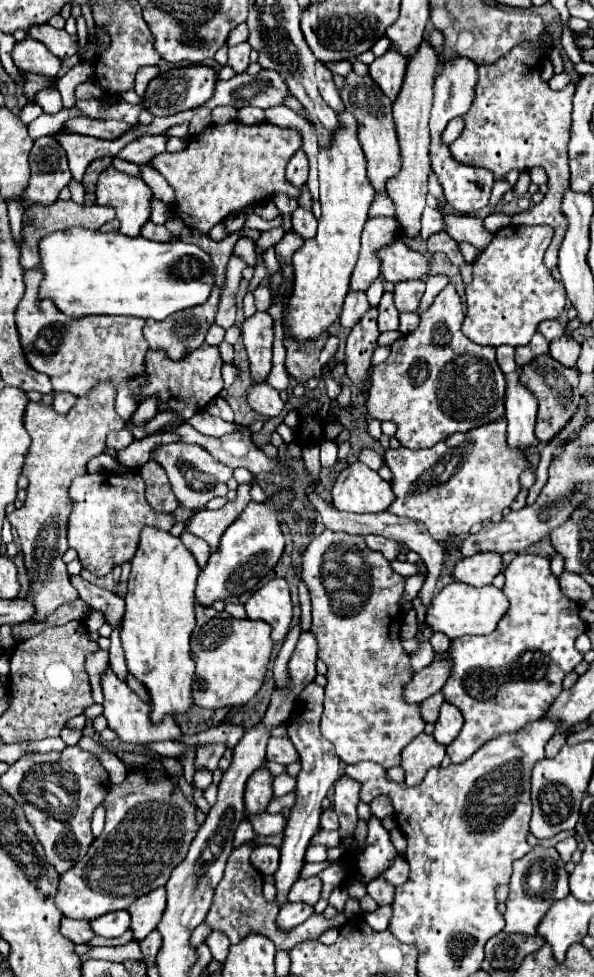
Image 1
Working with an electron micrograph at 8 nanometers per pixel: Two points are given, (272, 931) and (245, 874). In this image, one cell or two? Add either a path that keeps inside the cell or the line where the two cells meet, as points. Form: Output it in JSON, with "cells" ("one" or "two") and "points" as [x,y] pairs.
{"cells":"one","points":[[256,903]]}

